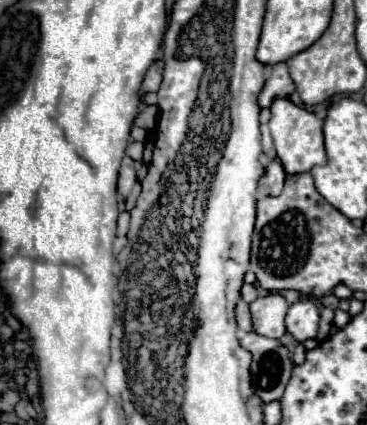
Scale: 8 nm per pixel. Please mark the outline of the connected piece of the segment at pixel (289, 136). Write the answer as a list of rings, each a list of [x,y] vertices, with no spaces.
[[[275,98],[271,104],[269,128],[277,148],[277,156],[281,158],[289,174],[309,172],[313,166],[327,162],[325,146],[323,146],[323,120],[319,120],[315,112],[307,112],[305,108],[299,108],[289,98]]]

